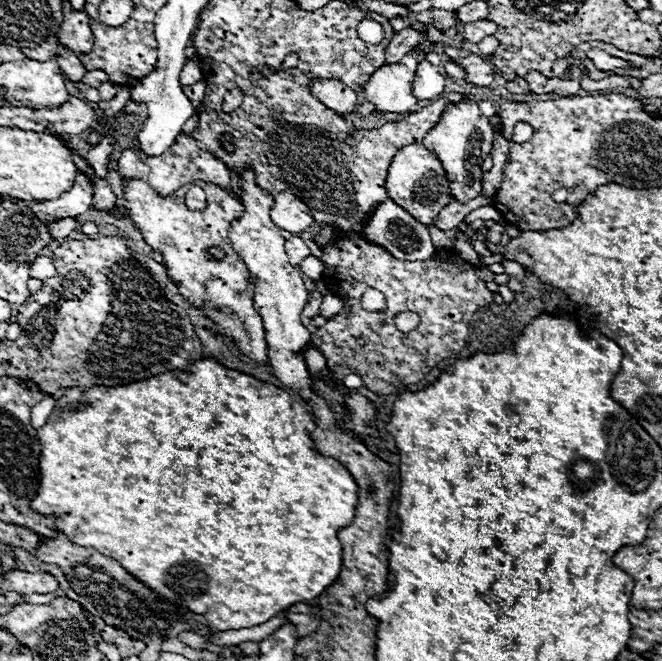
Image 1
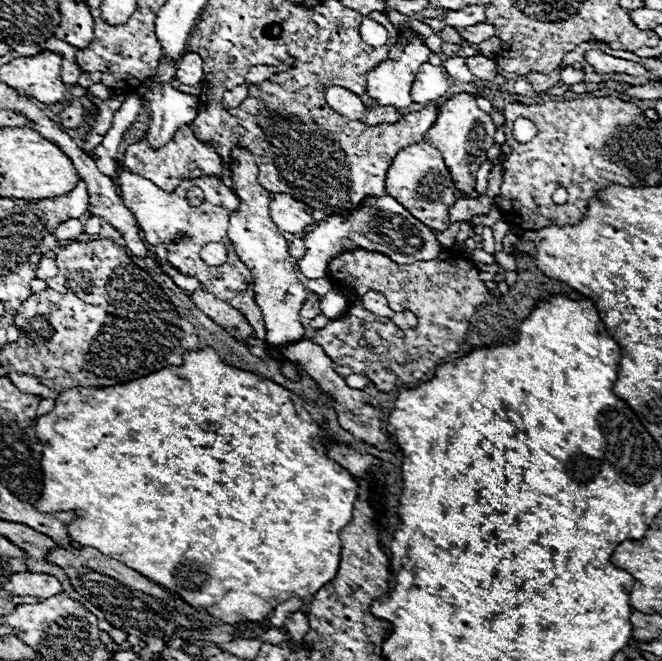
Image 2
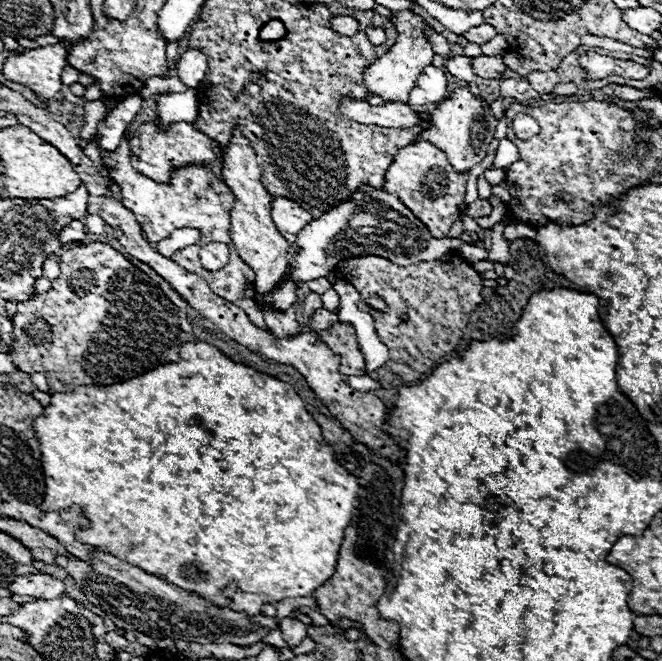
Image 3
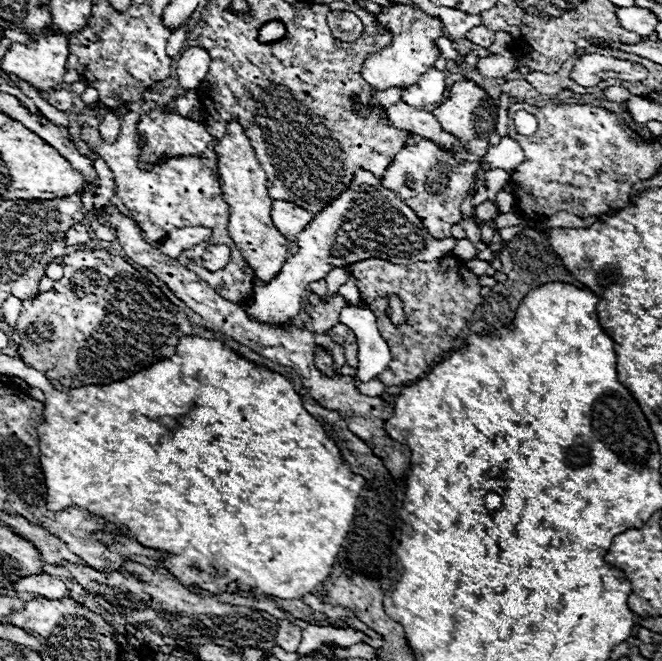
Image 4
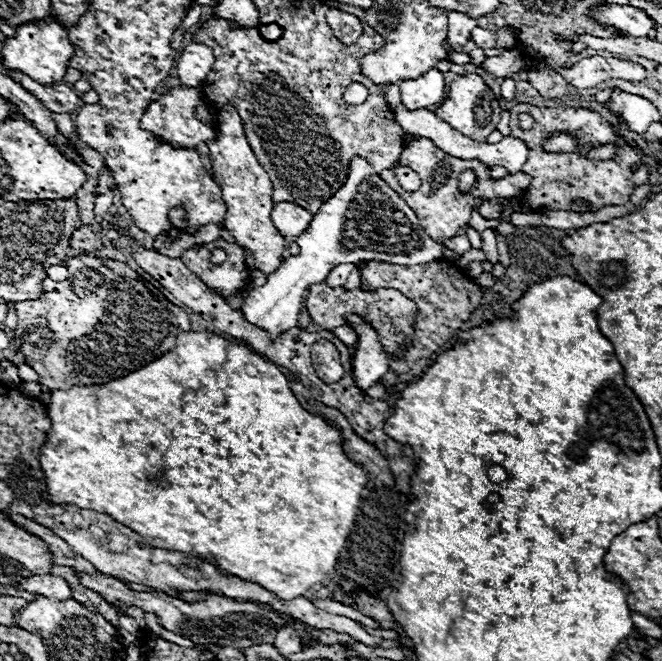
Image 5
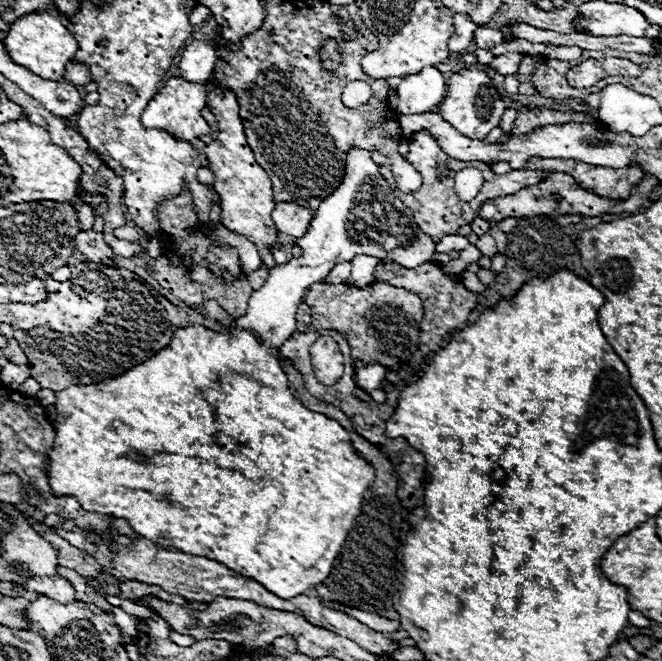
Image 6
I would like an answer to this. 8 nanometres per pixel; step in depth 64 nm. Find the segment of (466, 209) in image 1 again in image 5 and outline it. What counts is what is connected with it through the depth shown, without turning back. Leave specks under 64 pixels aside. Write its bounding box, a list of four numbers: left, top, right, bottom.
[480,200,502,220]

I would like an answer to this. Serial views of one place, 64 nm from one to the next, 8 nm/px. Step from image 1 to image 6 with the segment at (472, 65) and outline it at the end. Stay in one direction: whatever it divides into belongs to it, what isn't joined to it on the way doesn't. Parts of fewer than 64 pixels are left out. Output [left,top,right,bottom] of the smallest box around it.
[488,52,524,76]

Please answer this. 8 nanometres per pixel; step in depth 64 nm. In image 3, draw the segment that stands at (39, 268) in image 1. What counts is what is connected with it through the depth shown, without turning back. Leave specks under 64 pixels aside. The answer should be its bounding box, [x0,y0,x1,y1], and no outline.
[42,258,60,280]

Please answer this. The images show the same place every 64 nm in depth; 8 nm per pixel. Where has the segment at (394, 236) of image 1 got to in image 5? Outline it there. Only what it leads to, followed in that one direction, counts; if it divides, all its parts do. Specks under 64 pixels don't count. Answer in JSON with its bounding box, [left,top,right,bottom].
[244,158,444,336]

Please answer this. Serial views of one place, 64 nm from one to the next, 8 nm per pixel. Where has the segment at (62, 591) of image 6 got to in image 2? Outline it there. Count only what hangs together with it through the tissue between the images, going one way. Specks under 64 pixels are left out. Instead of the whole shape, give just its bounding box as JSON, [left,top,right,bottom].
[2,572,62,598]

